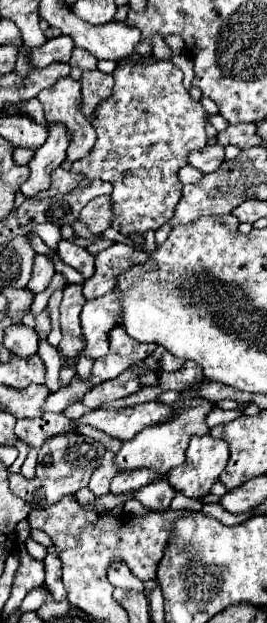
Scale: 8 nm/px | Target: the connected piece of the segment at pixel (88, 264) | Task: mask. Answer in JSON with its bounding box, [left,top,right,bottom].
[58,241,94,279]

